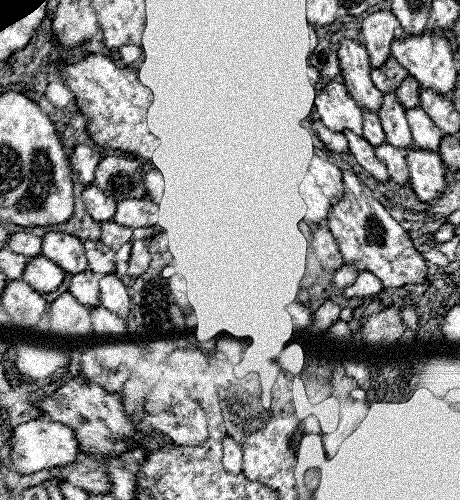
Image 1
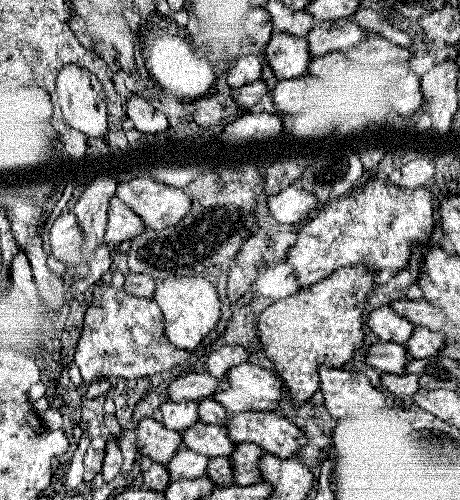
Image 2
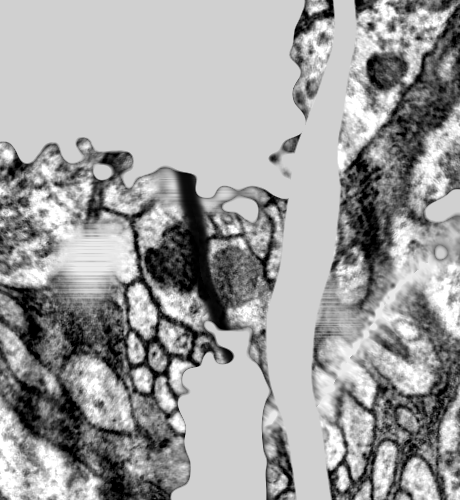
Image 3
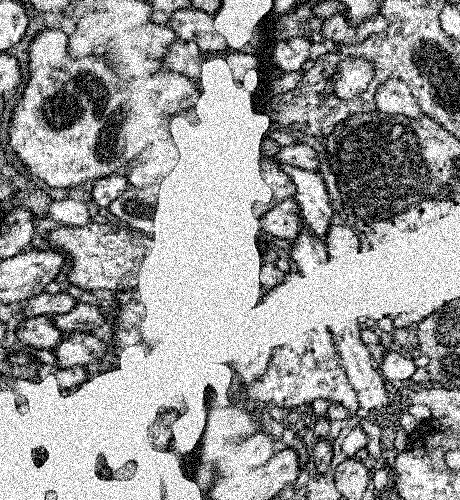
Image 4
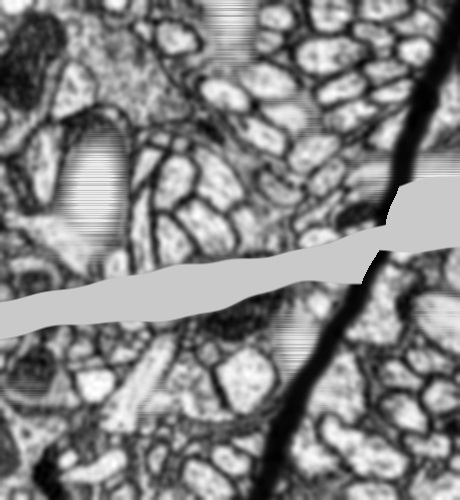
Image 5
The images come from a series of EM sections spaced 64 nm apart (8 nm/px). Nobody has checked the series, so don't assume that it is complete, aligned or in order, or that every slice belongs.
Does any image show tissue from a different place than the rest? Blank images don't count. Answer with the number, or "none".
3

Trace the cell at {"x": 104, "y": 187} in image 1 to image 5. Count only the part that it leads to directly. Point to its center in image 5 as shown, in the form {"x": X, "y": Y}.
{"x": 364, "y": 211}

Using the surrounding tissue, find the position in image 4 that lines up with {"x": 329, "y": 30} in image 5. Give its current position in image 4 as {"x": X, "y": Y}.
{"x": 211, "y": 8}

